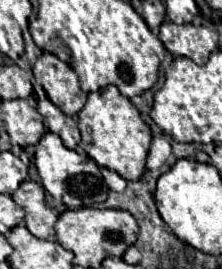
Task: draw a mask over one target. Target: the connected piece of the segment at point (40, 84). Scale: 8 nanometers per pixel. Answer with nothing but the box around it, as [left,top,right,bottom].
[33,52,86,116]

